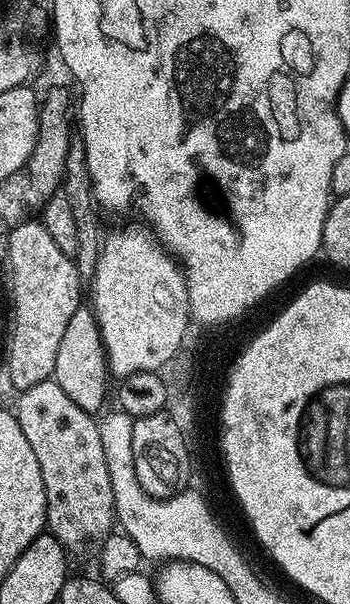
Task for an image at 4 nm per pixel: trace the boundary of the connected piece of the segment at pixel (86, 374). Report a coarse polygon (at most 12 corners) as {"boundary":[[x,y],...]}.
{"boundary":[[96,312],[70,316],[54,380],[95,415],[110,394],[108,351]]}

